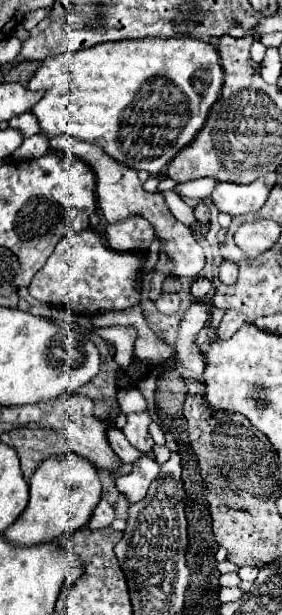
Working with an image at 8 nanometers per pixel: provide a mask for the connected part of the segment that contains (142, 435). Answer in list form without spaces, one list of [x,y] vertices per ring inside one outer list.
[[[143,411],[143,413],[129,413],[127,415],[127,423],[121,429],[123,435],[127,437],[127,441],[141,453],[151,451],[151,447],[153,447],[153,439],[151,439],[151,435],[147,431],[149,423],[151,423],[151,417],[149,417],[147,411]]]

